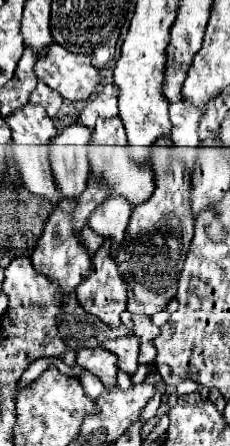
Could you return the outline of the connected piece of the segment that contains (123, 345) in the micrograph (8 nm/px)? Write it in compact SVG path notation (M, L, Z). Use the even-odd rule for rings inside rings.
M137 336L107 340L105 344L101 344L101 348L109 350L117 356L117 368L121 372L133 374L137 370L137 358L139 358L139 340L137 340Z

